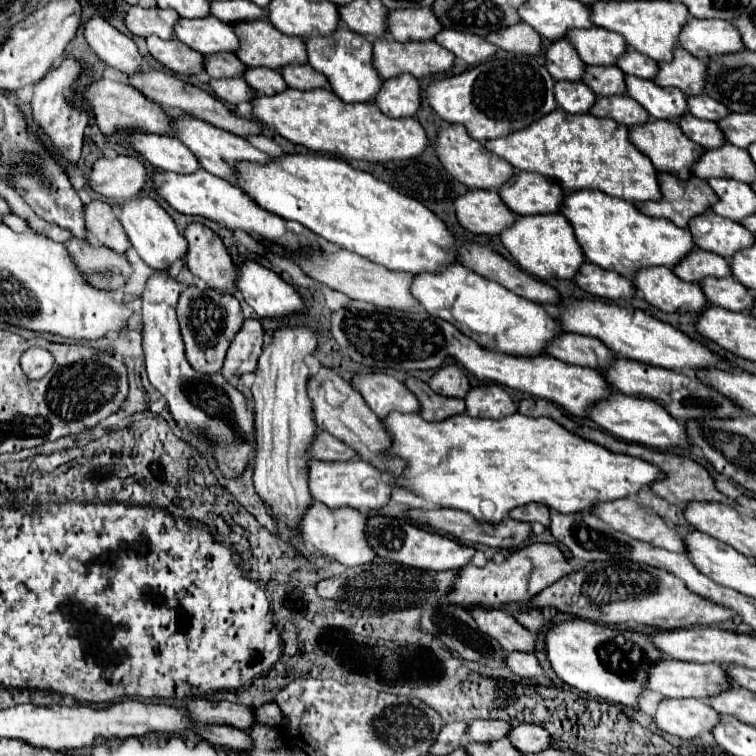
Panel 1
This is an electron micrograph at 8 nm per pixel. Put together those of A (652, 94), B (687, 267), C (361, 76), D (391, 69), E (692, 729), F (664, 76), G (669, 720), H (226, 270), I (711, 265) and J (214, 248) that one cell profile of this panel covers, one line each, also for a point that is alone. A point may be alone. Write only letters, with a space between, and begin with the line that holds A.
A
B I
C
D
E G
F
H J

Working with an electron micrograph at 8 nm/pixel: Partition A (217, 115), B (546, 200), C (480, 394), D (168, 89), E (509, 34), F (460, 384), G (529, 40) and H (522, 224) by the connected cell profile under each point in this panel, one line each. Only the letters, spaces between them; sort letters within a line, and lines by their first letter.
A D
B
C
E G
F
H

